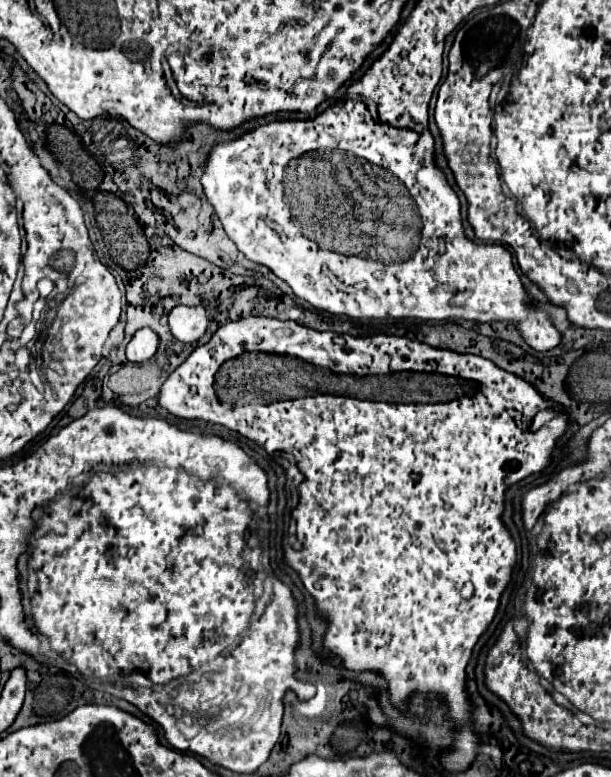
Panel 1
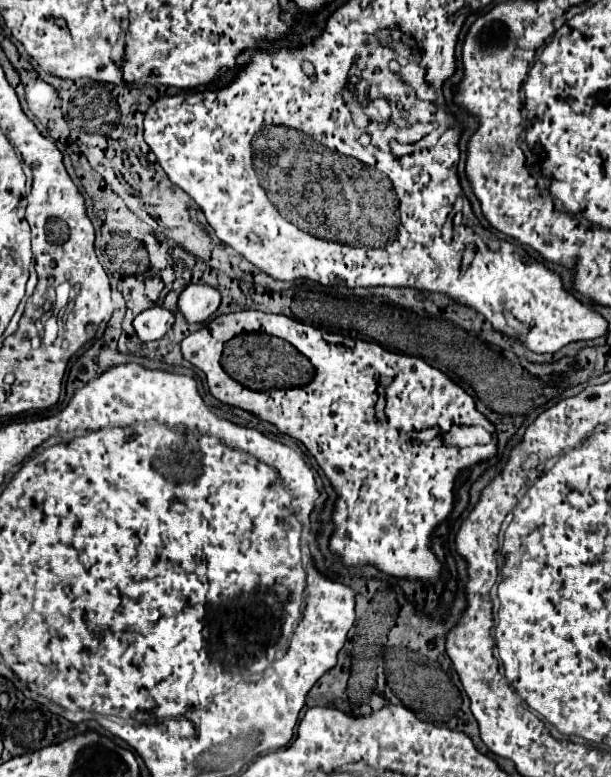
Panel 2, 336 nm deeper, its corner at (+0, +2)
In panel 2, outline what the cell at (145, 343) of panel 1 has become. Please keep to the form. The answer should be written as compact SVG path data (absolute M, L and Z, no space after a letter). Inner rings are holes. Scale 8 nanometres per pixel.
M150 307L134 319L134 329L140 341L158 341L172 327L174 315L162 307Z

